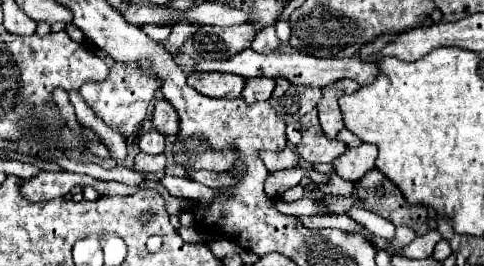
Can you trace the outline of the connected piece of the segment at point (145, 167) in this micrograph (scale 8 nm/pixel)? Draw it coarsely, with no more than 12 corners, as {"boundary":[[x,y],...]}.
{"boundary":[[139,153],[135,169],[155,173],[165,169],[165,155]]}

